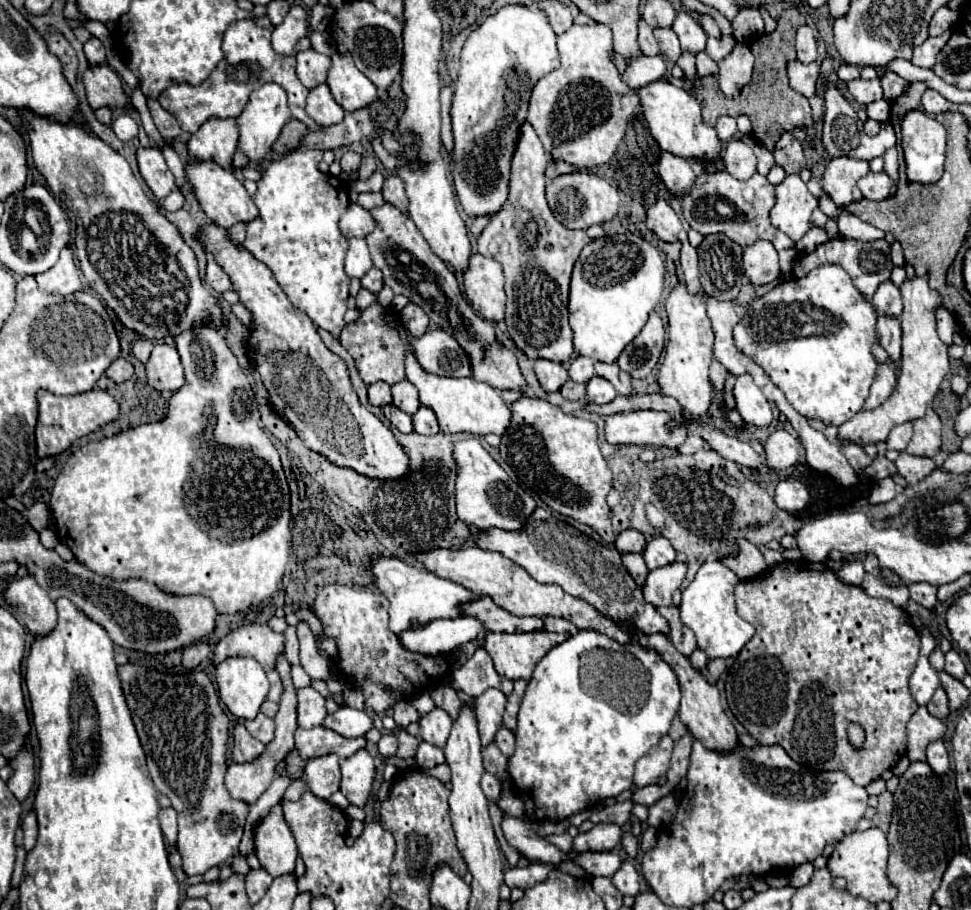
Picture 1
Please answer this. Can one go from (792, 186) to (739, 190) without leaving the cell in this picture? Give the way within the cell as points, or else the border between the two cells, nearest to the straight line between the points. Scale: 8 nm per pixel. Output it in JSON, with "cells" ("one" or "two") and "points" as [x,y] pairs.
{"cells":"two","points":[[775,186],[777,202],[774,202],[774,207],[771,209],[770,220],[779,231],[782,231],[796,242]]}

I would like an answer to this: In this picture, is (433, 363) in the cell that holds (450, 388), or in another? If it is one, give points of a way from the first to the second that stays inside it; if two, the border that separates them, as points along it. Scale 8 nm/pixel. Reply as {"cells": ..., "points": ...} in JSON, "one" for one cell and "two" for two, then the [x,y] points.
{"cells":"two","points":[[412,350],[417,363],[427,373],[454,378],[470,376]]}

